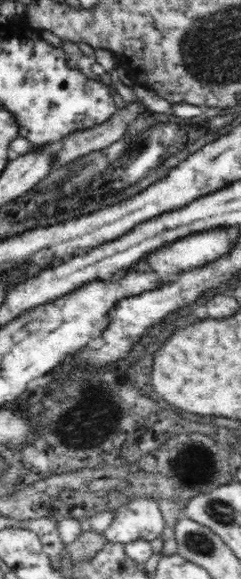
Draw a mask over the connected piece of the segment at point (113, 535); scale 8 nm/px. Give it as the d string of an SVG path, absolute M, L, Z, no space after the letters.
M150 496L136 497L130 503L122 505L114 512L112 523L105 529L106 542L126 545L128 543L143 540L152 541L161 538L164 532L165 519L163 510L159 508L158 501Z

